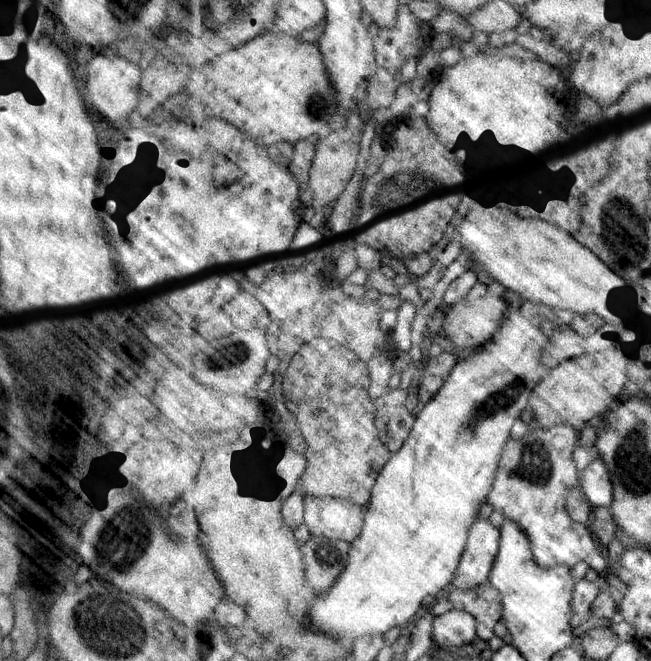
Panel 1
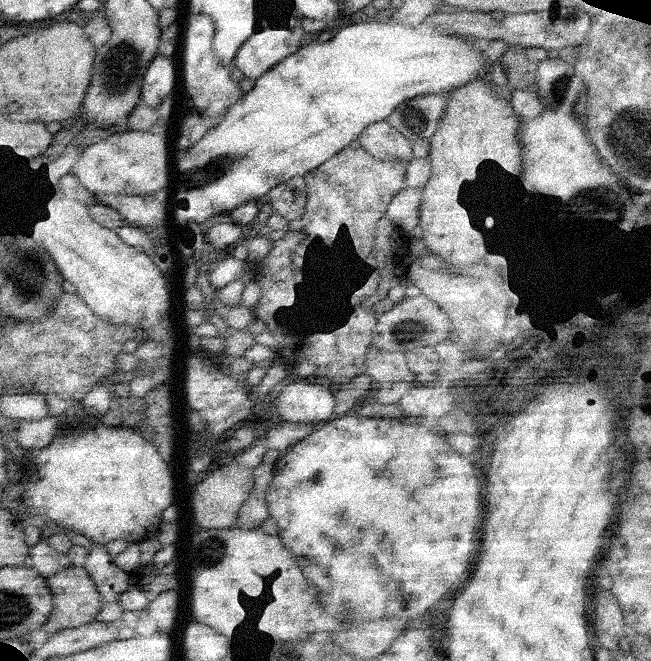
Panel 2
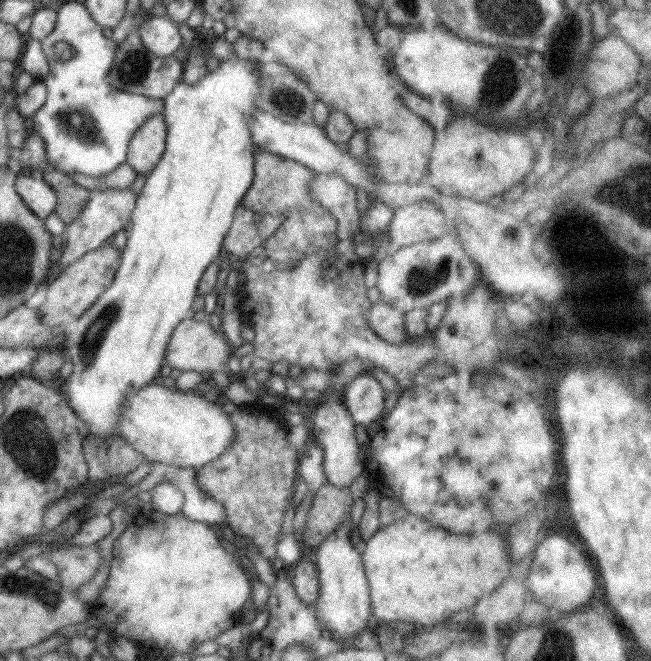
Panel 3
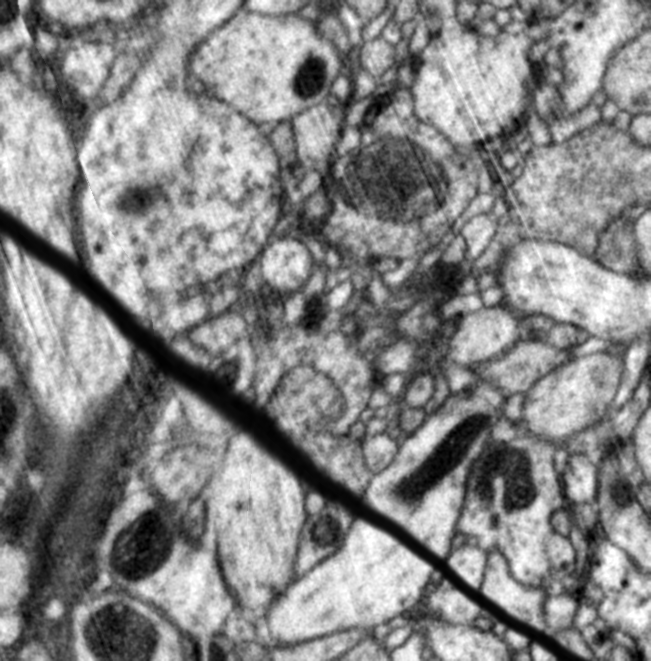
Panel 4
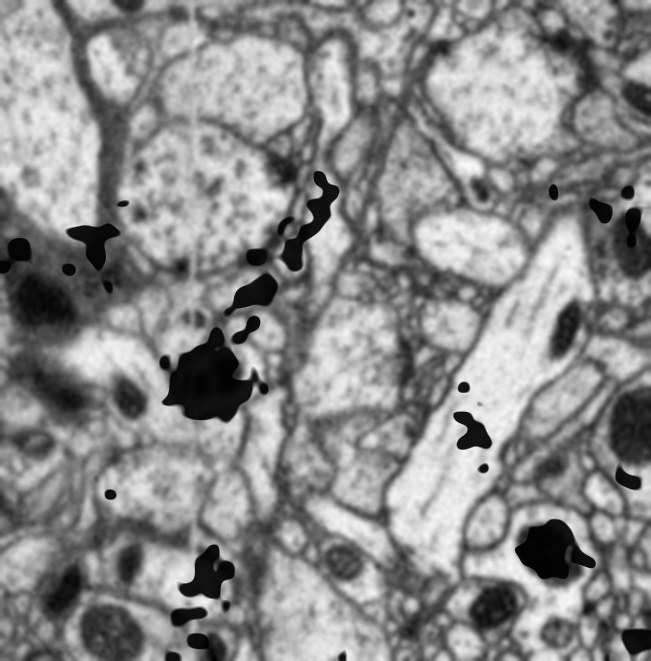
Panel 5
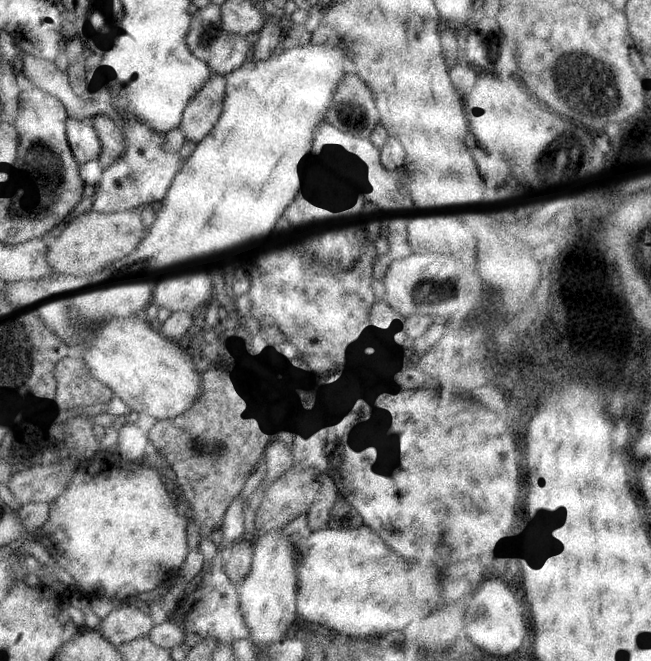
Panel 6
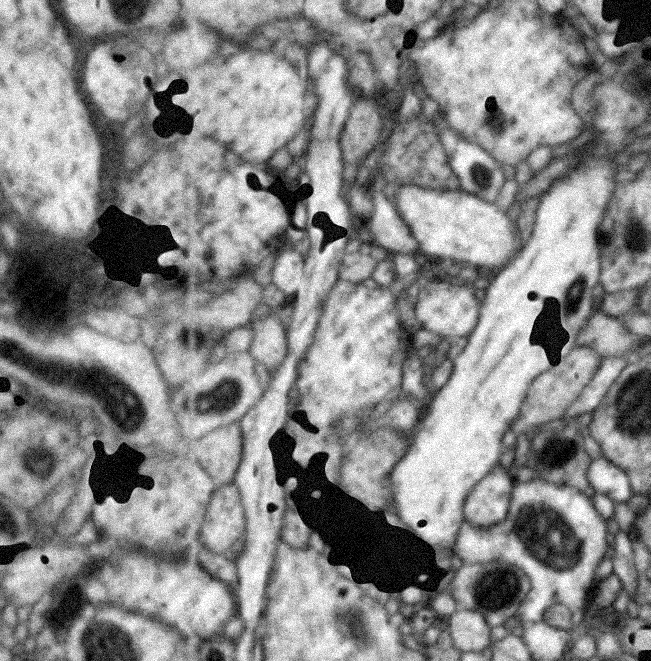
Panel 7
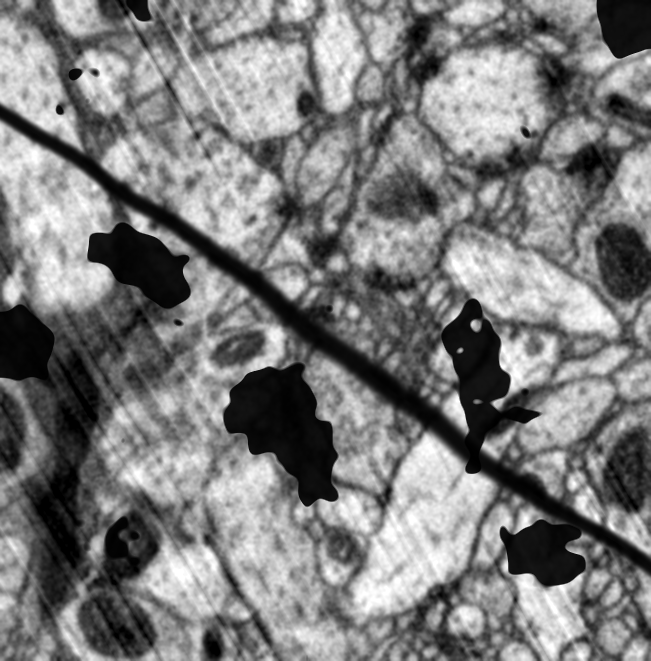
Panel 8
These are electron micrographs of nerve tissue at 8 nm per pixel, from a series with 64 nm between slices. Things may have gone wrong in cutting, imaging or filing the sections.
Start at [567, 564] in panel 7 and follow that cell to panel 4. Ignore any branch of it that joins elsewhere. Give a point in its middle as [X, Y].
[520, 612]

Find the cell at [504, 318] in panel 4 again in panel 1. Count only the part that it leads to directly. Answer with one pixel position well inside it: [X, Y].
[470, 323]

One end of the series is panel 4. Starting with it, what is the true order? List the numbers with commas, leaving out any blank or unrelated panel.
4, 2, 1, 8, 6, 3, 5, 7

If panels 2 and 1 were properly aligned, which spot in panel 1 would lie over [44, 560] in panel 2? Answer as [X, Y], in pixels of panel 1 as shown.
[509, 15]

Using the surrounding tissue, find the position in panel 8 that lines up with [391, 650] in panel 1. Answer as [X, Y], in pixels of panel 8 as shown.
[400, 644]

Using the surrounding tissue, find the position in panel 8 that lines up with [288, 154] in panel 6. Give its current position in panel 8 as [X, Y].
[409, 498]

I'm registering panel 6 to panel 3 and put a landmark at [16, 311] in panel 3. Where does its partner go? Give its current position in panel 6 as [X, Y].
[32, 246]

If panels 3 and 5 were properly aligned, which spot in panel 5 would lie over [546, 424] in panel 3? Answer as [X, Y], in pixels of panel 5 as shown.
[115, 216]

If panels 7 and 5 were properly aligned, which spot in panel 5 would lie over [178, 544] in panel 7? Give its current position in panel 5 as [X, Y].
[179, 529]

